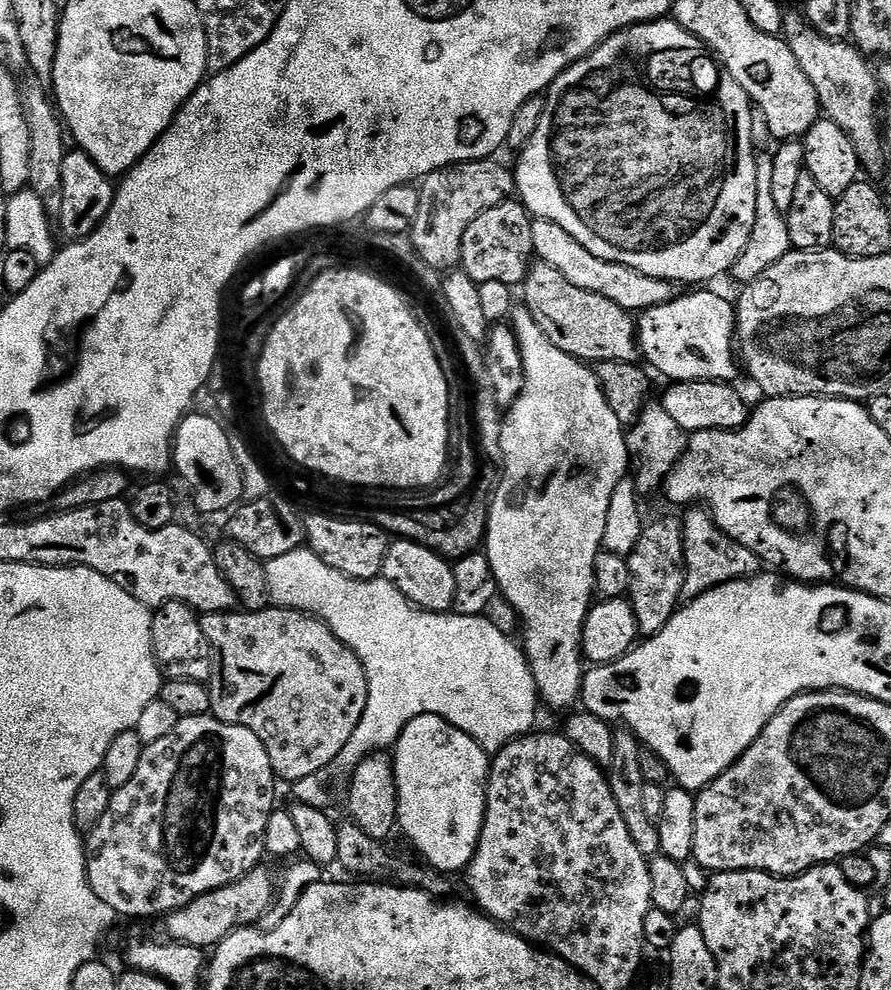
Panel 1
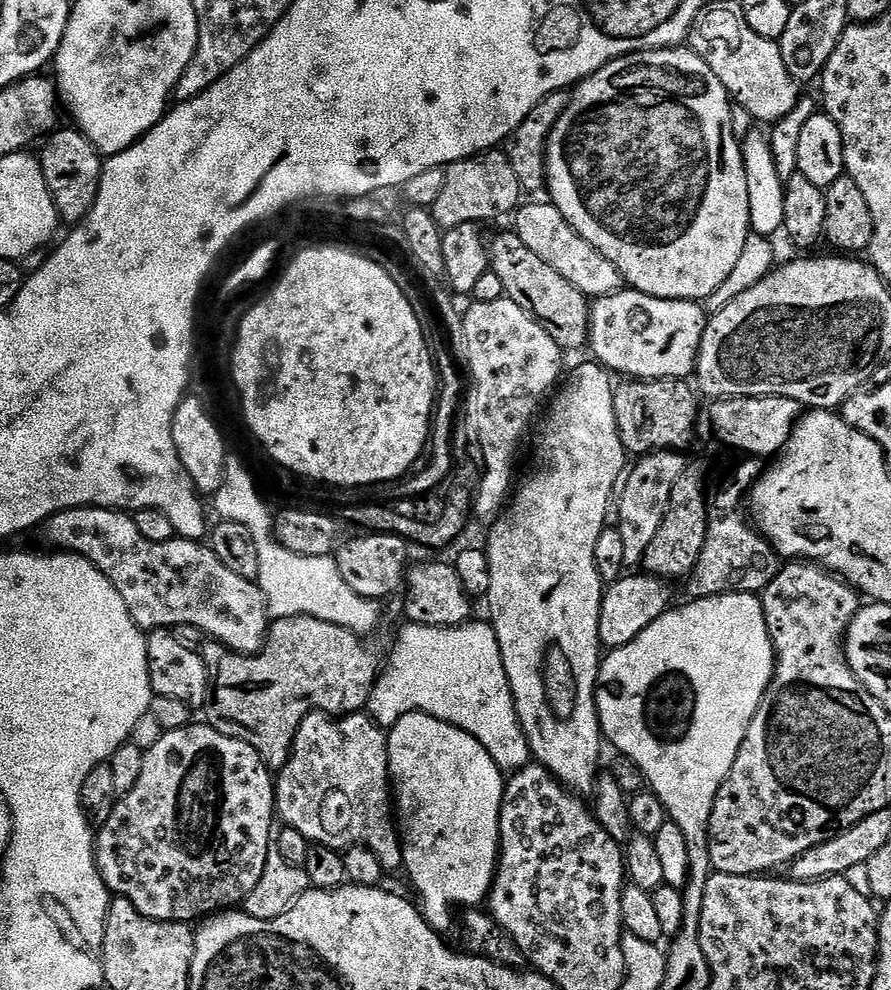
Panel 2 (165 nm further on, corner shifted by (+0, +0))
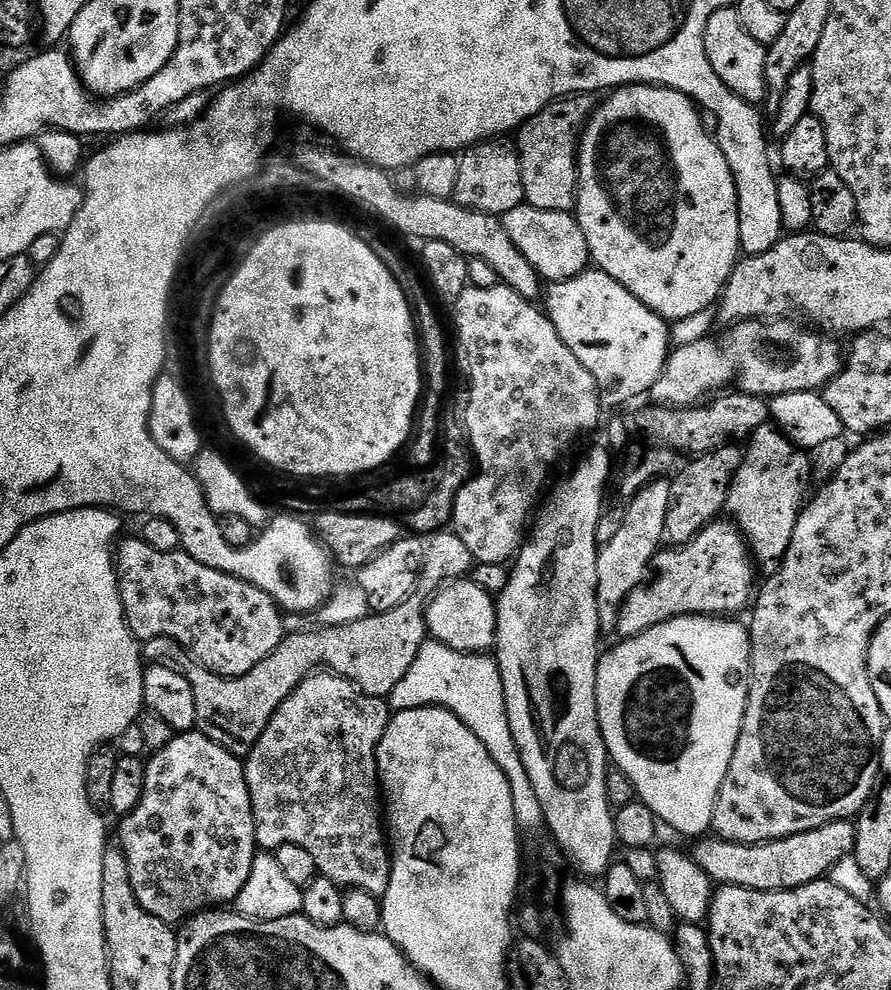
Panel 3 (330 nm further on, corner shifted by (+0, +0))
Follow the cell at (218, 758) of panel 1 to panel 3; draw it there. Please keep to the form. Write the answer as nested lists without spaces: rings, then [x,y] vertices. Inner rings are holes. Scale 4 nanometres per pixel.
[[[199,730],[173,735],[171,742],[165,748],[151,753],[147,765],[146,786],[140,799],[140,805],[119,821],[120,840],[118,840],[118,847],[124,852],[126,862],[130,866],[130,882],[134,886],[134,894],[138,898],[140,905],[150,914],[154,914],[154,918],[176,926],[181,922],[191,920],[193,916],[201,912],[231,905],[238,898],[239,892],[246,886],[247,880],[251,877],[251,870],[258,855],[258,845],[256,843],[252,803],[250,802],[250,790],[246,786],[246,774],[244,773],[241,757],[237,753],[227,752],[225,748],[218,746],[218,742],[214,742]]]

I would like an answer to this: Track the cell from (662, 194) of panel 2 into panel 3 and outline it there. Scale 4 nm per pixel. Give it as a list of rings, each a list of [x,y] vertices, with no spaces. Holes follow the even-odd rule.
[[[630,84],[617,88],[597,103],[595,112],[584,127],[584,133],[580,135],[580,153],[576,156],[578,182],[574,215],[582,226],[582,234],[586,234],[591,263],[599,271],[610,274],[610,278],[626,286],[626,290],[630,290],[634,298],[638,298],[650,311],[657,312],[668,322],[690,318],[690,314],[698,314],[702,310],[712,308],[719,301],[724,285],[728,283],[730,274],[736,269],[742,256],[736,183],[713,133],[704,129],[700,116],[702,117],[701,109],[693,104],[686,94],[673,88],[662,88],[655,84]]]

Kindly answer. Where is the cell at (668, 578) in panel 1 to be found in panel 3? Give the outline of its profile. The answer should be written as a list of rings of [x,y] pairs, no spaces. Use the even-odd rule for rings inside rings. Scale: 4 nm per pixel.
[[[729,442],[723,448],[715,448],[712,452],[689,459],[687,461],[689,464],[684,469],[681,467],[671,477],[670,498],[672,501],[670,510],[666,514],[665,545],[679,546],[690,543],[703,528],[707,528],[727,509],[732,477],[739,470],[742,459],[741,449],[736,448],[739,447]]]

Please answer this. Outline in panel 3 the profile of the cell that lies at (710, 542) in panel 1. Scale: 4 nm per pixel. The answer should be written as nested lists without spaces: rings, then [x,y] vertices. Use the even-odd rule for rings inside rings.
[[[771,423],[758,426],[746,447],[748,452],[746,448],[740,468],[732,477],[726,512],[731,523],[740,529],[755,563],[776,566],[784,559],[790,538],[794,538],[794,526],[806,500],[804,491],[808,488],[812,464],[808,461],[809,453],[797,448]]]

